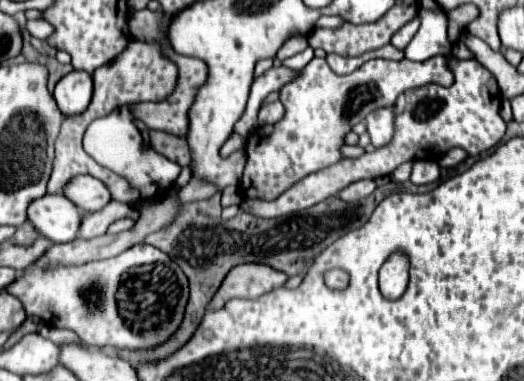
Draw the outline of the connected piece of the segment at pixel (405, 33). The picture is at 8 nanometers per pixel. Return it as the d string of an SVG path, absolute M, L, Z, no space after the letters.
M414 19L414 21L410 21L410 23L406 23L398 33L394 33L394 37L392 37L392 45L394 47L398 47L398 49L406 49L406 45L410 43L410 39L414 37L414 33L418 31L418 25L420 25L420 21L418 19Z

